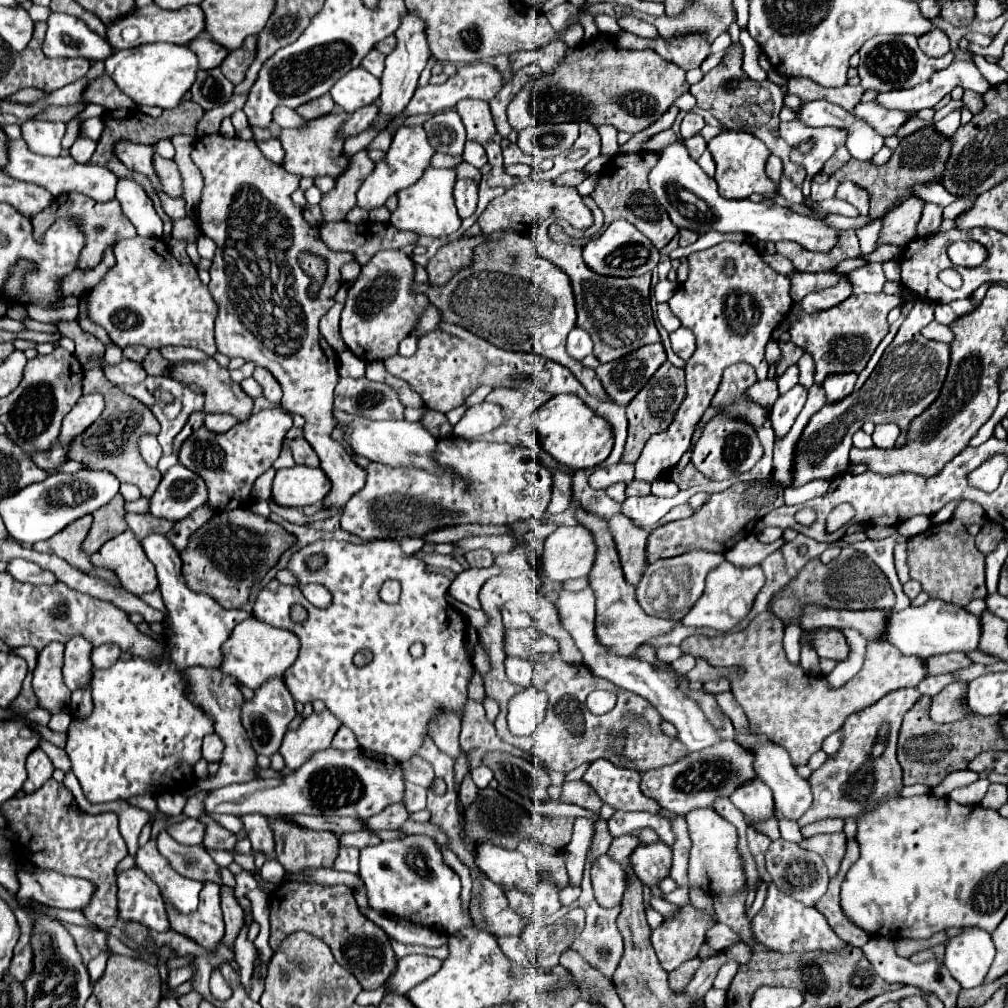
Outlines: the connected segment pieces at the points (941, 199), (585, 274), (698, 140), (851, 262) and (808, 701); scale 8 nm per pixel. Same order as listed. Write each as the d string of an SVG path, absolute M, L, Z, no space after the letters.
M927 183L927 185L915 185L913 187L913 195L921 197L927 203L937 203L941 207L947 207L949 203L961 199L959 195L949 195L939 183Z
M547 219L541 225L533 227L529 233L529 239L533 243L533 249L543 259L549 259L553 265L561 267L565 275L571 281L575 303L577 303L577 327L585 329L593 339L593 355L601 361L615 361L629 353L633 353L637 347L657 343L661 341L659 331L653 323L653 313L649 305L649 287L651 287L651 273L645 273L641 277L603 277L595 271L589 271L585 267L585 261L581 259L581 247L569 245L569 243L555 243L547 235L549 223L557 223L557 219Z
M693 135L693 137L685 139L685 147L687 147L691 159L697 161L697 159L703 155L703 151L707 149L707 141L705 141L701 135Z
M845 259L845 261L841 261L841 263L833 269L833 273L849 273L849 271L861 267L861 265L867 265L867 263L869 263L869 261L865 261L865 259Z
M769 611L757 615L747 629L737 633L721 637L691 635L681 643L681 651L693 657L705 657L715 667L741 665L745 673L741 677L729 677L731 693L743 707L753 731L785 747L795 765L807 765L809 757L821 749L823 739L841 729L847 715L869 707L891 691L917 687L925 679L923 659L901 655L897 647L889 647L885 641L869 641L861 671L841 689L829 689L825 677L807 675L801 667L787 661L783 651L783 623Z

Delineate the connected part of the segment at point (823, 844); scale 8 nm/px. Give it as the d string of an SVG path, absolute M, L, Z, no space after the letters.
M833 833L833 835L813 835L807 843L801 843L801 847L819 853L829 869L829 877L833 879L833 875L837 875L841 867L841 859L845 855L845 843L847 843L845 833Z

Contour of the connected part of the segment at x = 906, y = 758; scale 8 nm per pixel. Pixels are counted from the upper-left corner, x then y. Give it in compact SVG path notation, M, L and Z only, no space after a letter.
M921 697L907 713L899 731L899 747L897 757L903 767L905 785L925 783L927 787L935 787L941 783L945 775L957 769L965 769L967 763L977 757L981 751L991 749L1007 749L1007 743L997 735L997 717L979 717L967 713L965 719L937 725L929 719L929 703L931 697Z

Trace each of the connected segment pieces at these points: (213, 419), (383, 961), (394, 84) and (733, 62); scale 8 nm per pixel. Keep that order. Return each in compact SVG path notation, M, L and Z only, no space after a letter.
M205 415L203 425L205 425L211 433L221 435L221 433L229 431L229 429L235 425L235 419L229 417L229 415Z
M281 883L269 895L271 905L271 939L269 945L273 951L295 931L307 931L323 939L333 951L337 963L351 971L365 991L381 987L397 965L395 951L389 943L389 935L359 913L353 889L345 885L321 887L321 885L301 885L301 883Z
M407 13L401 27L395 33L395 37L397 37L397 47L391 55L387 55L385 71L381 77L381 95L379 95L381 115L389 121L393 121L401 111L405 111L409 99L413 97L413 91L417 89L419 73L423 71L423 67L427 65L427 59L431 57L431 51L429 51L427 39L425 39L425 25L421 23L421 19L417 19L417 15Z
M731 43L721 63L715 69L711 69L699 83L691 85L691 93L697 99L697 105L701 109L707 109L727 129L753 133L769 147L773 155L787 161L789 145L779 137L779 111L783 107L783 91L769 79L761 83L749 79L741 69L741 65L743 65L743 45Z

